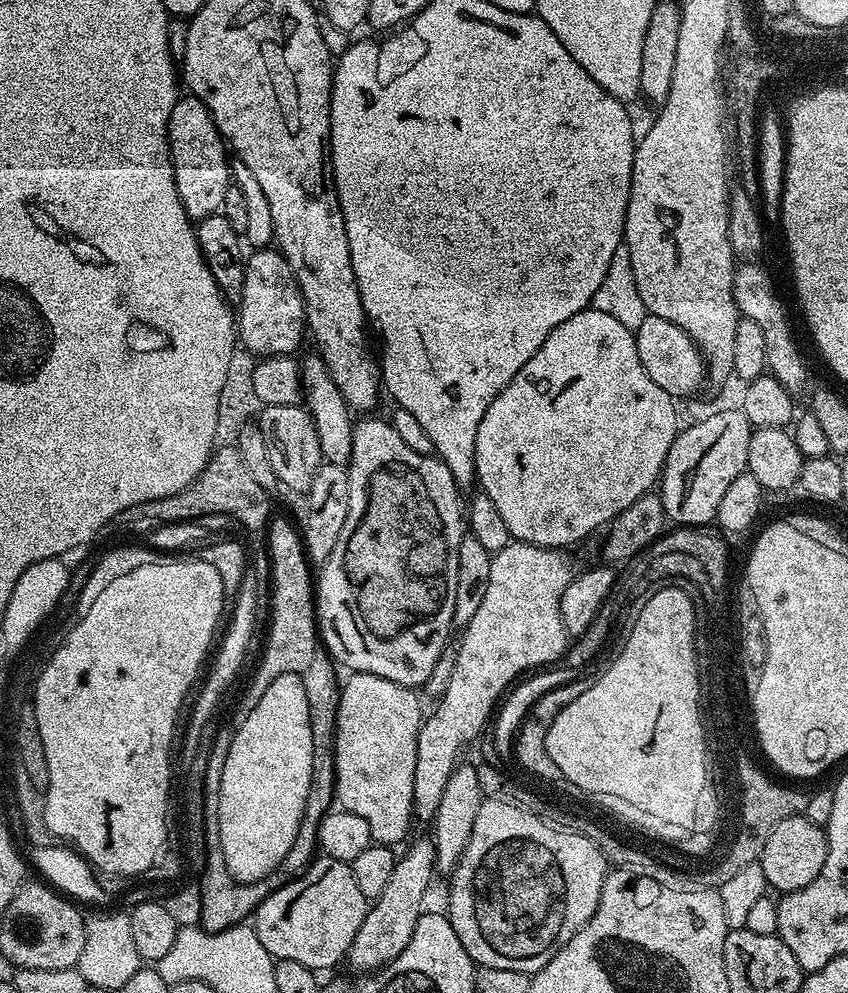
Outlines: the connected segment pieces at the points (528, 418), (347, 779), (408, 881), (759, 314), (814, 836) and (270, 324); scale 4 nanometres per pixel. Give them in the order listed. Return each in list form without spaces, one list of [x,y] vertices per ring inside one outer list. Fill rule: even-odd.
[[[591,306],[586,307],[574,314],[574,318],[566,318],[562,326],[554,326],[554,330],[550,330],[546,342],[538,346],[538,354],[534,354],[534,358],[530,358],[530,362],[526,362],[526,366],[522,366],[522,370],[518,370],[514,378],[510,378],[510,382],[498,394],[498,398],[490,402],[490,410],[482,414],[476,443],[476,478],[479,487],[488,495],[490,502],[494,502],[498,514],[502,514],[502,522],[506,522],[513,541],[537,544],[543,548],[567,549],[567,544],[576,544],[579,540],[586,539],[591,532],[599,533],[634,501],[657,487],[660,472],[666,462],[666,454],[678,431],[676,404],[674,397],[666,394],[666,390],[662,390],[662,386],[657,386],[651,380],[650,374],[646,374],[646,366],[642,366],[642,361],[638,358],[634,332],[622,326],[622,323],[610,314],[602,313]]]
[[[352,672],[340,690],[335,799],[343,811],[365,820],[377,844],[396,846],[414,824],[414,766],[422,723],[416,695],[398,682],[365,672]]]
[[[431,839],[414,841],[408,853],[397,859],[390,882],[386,882],[379,898],[371,901],[362,926],[358,926],[358,934],[354,934],[354,942],[346,957],[346,964],[353,968],[353,973],[371,974],[406,950],[414,934],[414,926],[418,926],[418,918],[425,911],[424,899],[428,896],[432,876],[436,875],[436,848]]]
[[[744,262],[737,267],[732,283],[734,290],[734,300],[736,309],[745,320],[752,320],[762,330],[766,338],[766,358],[768,359],[767,371],[794,398],[799,397],[799,392],[808,384],[808,364],[804,361],[804,356],[800,353],[800,348],[796,345],[796,340],[792,337],[792,324],[788,321],[788,312],[784,309],[784,304],[780,301],[780,296],[776,293],[776,288],[772,285],[772,276],[760,265],[760,262]]]
[[[801,814],[778,822],[778,826],[774,826],[774,830],[770,830],[758,862],[762,866],[762,874],[766,874],[769,889],[777,888],[777,893],[787,894],[810,886],[810,882],[814,882],[814,878],[818,878],[818,874],[826,862],[827,853],[827,831]]]
[[[275,247],[258,248],[247,253],[238,307],[238,340],[243,347],[245,344],[253,352],[253,357],[292,356],[295,348],[306,340],[304,299],[290,262]]]

